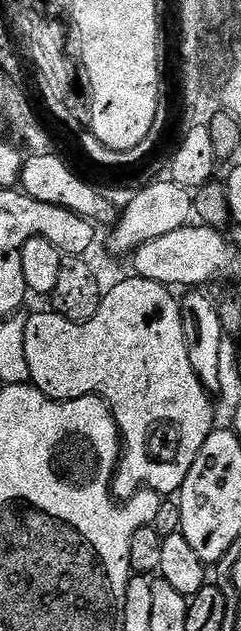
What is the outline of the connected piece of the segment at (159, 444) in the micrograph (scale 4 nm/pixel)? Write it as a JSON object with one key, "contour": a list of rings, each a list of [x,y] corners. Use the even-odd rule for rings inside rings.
{"contour":[[[131,276],[123,282],[118,282],[114,287],[107,289],[102,296],[102,303],[96,312],[87,322],[74,322],[71,318],[66,318],[63,314],[49,312],[50,314],[34,314],[26,318],[24,328],[25,355],[28,360],[29,381],[44,396],[48,396],[57,402],[67,402],[73,398],[80,398],[83,395],[97,396],[106,399],[110,405],[110,411],[114,413],[114,419],[118,425],[119,435],[124,443],[124,453],[119,461],[118,469],[114,472],[112,489],[115,499],[125,500],[132,492],[137,492],[143,488],[154,490],[163,496],[177,495],[181,491],[184,480],[188,476],[188,468],[192,468],[192,460],[196,460],[196,452],[204,448],[204,440],[216,429],[214,422],[214,402],[211,391],[207,390],[205,384],[196,376],[196,368],[192,368],[192,360],[188,358],[188,344],[184,336],[184,324],[182,323],[182,307],[177,297],[173,298],[171,287],[161,286],[159,282],[153,282],[147,278]]]}

